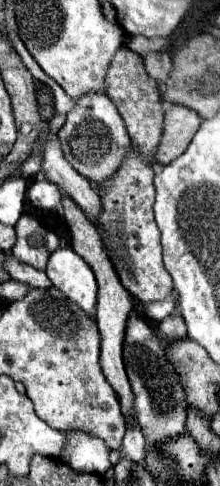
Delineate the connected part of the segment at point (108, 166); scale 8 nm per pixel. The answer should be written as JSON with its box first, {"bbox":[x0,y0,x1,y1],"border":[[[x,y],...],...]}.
{"bbox":[58,92,130,184],"border":[[[92,92],[84,94],[84,98],[78,98],[76,106],[68,112],[66,124],[60,128],[58,136],[68,162],[94,184],[102,184],[108,178],[108,174],[112,176],[118,170],[130,146],[126,126],[106,92]]]}

